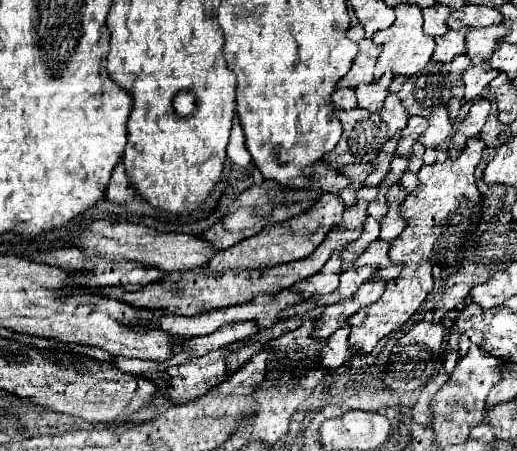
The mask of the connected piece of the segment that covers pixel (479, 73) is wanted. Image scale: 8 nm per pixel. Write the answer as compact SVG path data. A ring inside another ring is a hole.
M483 61L481 65L471 65L471 67L467 67L467 69L463 71L463 75L461 75L463 87L465 87L465 91L463 91L463 103L475 99L475 97L489 85L489 81L495 79L497 75L499 75L499 73L493 71L493 69L487 65L487 61Z

